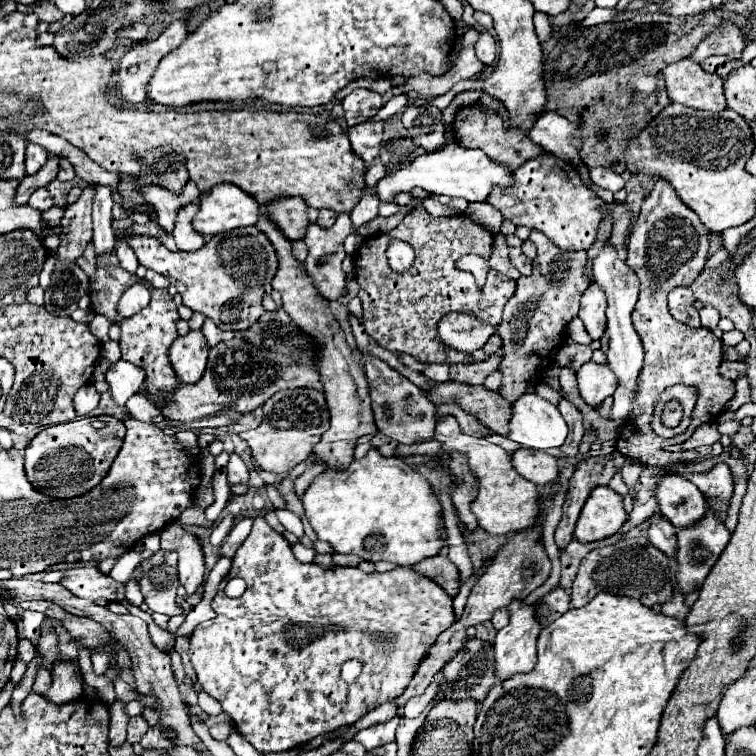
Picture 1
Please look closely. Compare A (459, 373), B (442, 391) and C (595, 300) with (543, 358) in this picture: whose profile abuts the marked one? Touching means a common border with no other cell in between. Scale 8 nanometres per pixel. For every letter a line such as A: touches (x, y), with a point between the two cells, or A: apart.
A: touches (501, 359)
B: touches (503, 396)
C: touches (581, 296)

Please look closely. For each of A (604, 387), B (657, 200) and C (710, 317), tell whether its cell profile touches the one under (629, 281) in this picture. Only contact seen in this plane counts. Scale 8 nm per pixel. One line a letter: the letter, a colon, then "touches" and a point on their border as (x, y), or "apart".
A: touches (615, 377)
B: touches (637, 334)
C: apart

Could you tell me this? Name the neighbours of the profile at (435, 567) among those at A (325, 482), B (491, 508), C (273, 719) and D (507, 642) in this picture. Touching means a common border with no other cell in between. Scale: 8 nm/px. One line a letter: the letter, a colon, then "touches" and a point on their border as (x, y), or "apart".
A: touches (426, 558)
B: apart
C: touches (432, 580)
D: apart

